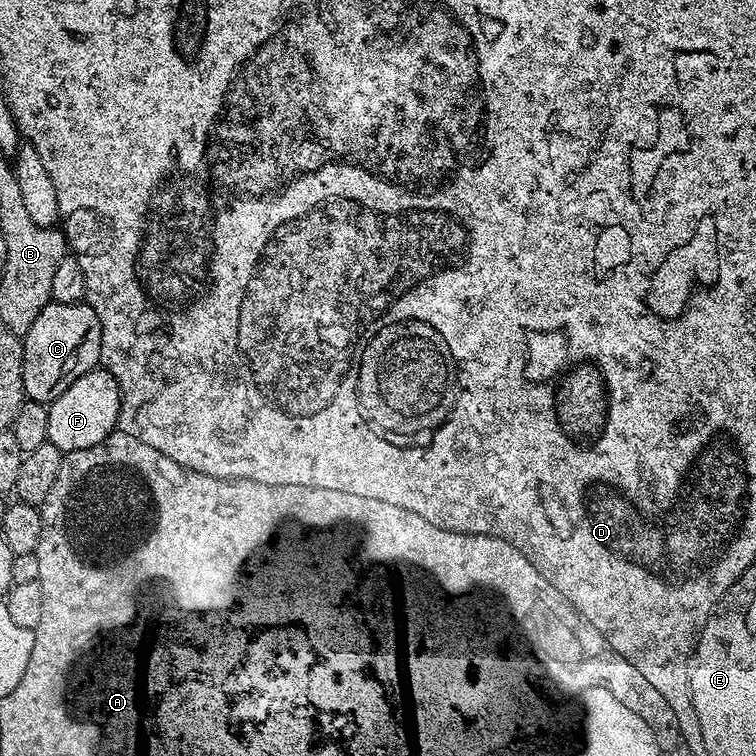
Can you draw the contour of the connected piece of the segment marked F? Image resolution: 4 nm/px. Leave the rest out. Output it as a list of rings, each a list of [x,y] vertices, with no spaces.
[[[97,366],[82,374],[82,378],[70,382],[64,393],[48,405],[47,443],[58,446],[58,450],[63,453],[86,450],[110,435],[117,427],[119,419],[118,382],[104,367]]]

